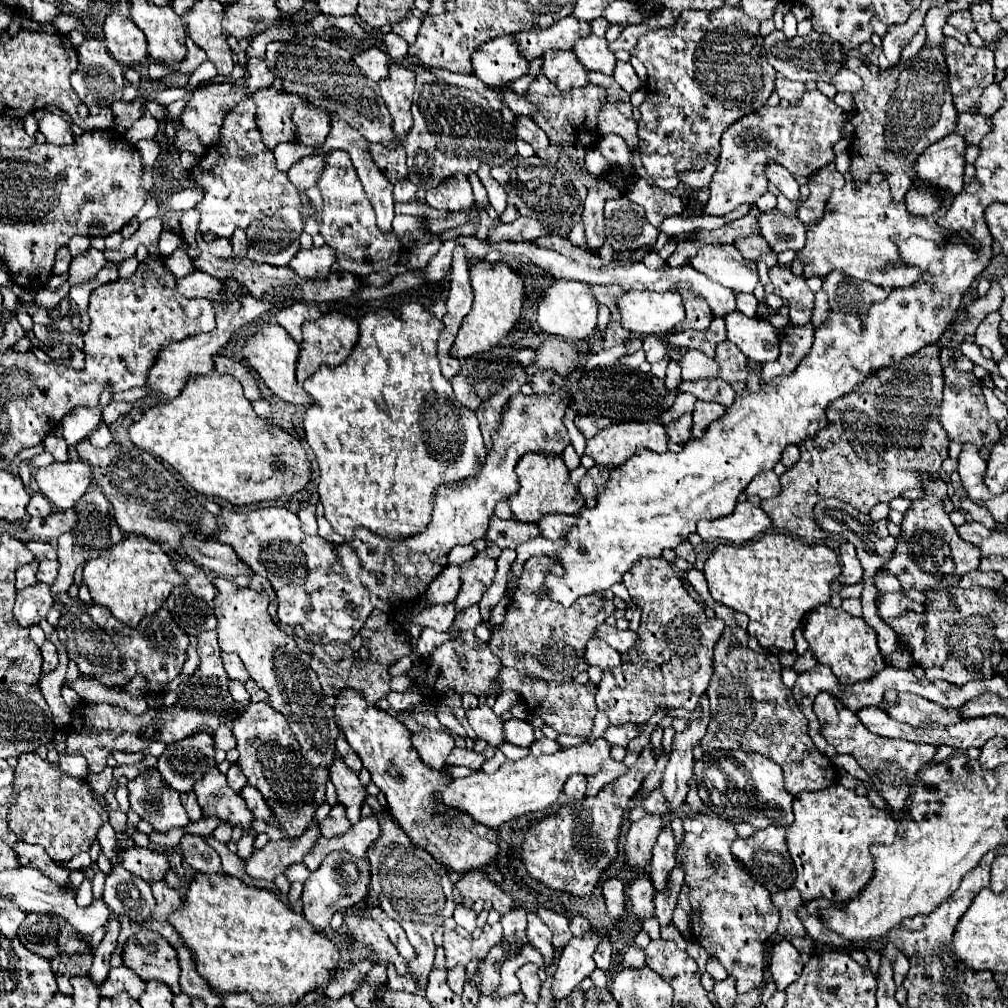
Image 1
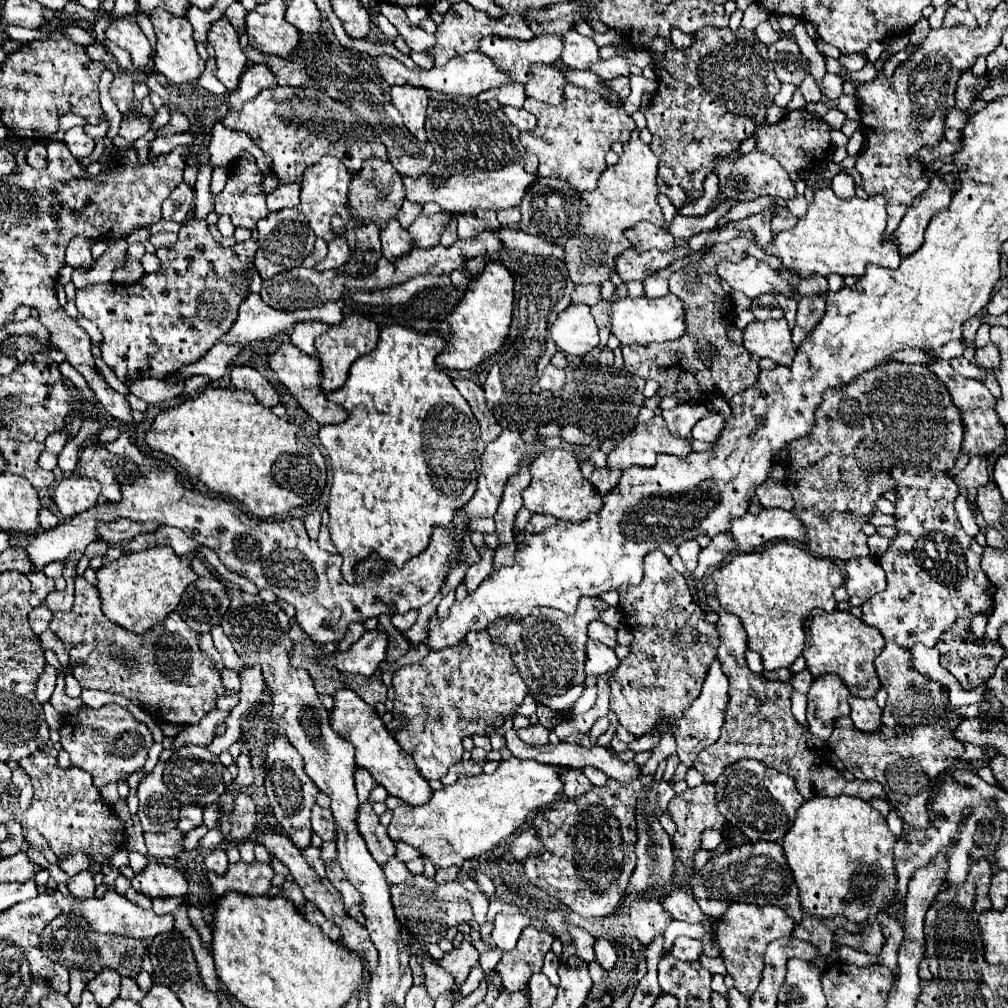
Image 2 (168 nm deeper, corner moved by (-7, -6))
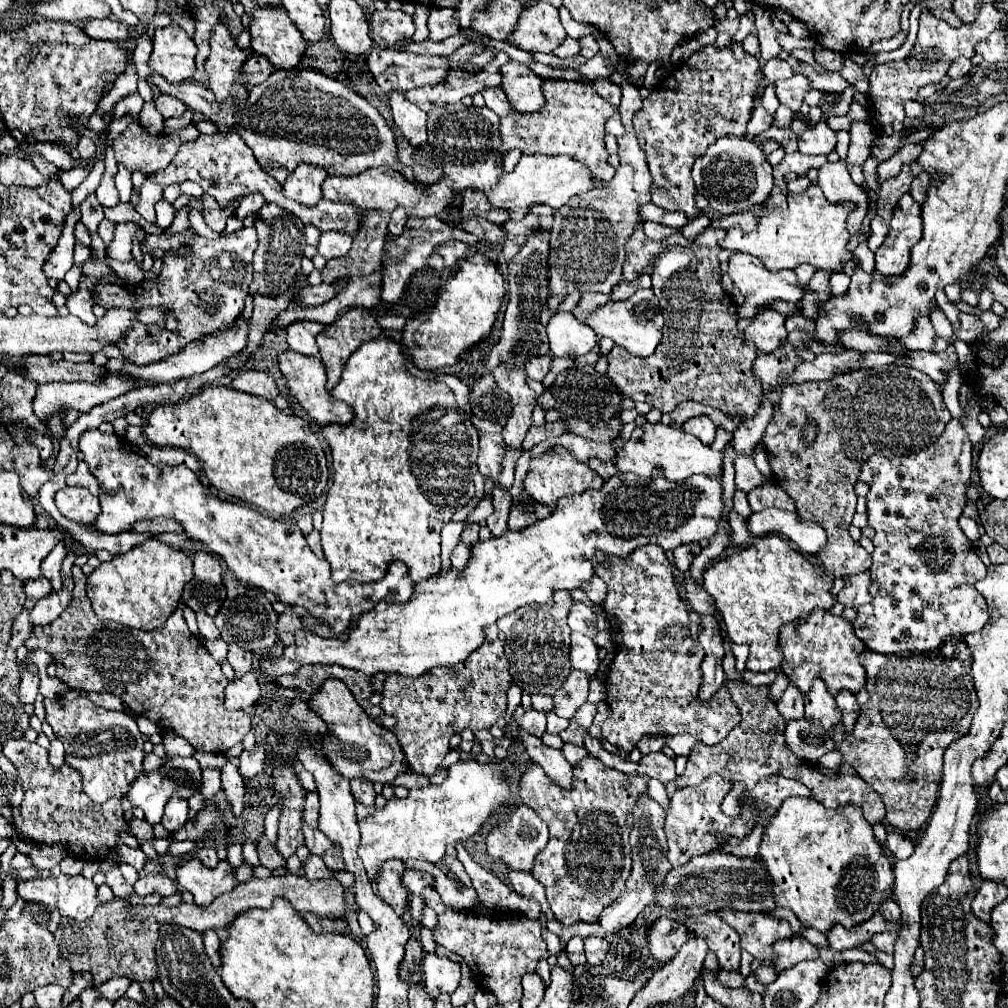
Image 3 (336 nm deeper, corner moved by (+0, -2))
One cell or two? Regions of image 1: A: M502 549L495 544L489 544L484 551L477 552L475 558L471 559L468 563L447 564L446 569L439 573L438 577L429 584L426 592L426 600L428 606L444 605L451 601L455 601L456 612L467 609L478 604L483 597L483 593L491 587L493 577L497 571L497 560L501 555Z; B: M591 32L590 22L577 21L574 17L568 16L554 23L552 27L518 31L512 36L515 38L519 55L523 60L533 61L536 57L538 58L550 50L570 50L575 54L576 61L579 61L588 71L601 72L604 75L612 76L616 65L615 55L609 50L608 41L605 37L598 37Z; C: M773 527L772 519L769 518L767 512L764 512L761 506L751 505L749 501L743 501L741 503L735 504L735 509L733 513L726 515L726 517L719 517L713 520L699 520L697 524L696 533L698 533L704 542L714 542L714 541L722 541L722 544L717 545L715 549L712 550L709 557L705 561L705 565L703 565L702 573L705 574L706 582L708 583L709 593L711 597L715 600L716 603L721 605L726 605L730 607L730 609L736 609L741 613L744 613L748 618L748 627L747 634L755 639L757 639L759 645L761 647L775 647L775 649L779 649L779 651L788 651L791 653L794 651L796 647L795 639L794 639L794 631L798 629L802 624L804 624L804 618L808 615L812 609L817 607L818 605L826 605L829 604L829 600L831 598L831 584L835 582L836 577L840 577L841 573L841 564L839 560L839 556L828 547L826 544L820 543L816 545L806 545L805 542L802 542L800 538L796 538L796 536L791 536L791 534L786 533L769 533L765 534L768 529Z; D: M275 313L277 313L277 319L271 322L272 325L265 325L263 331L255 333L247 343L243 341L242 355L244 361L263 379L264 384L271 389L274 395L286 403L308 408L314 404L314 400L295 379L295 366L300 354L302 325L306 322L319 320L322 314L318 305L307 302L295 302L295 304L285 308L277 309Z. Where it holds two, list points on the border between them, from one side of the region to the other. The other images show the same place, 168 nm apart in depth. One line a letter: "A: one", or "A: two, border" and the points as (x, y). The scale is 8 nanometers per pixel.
A: two, border (461, 565), (461, 585), (454, 599)
B: two, border (591, 33), (580, 37), (570, 47), (570, 50)
C: two, border (764, 534), (762, 533), (740, 544), (723, 543)
D: two, border (273, 322), (277, 323), (299, 344)

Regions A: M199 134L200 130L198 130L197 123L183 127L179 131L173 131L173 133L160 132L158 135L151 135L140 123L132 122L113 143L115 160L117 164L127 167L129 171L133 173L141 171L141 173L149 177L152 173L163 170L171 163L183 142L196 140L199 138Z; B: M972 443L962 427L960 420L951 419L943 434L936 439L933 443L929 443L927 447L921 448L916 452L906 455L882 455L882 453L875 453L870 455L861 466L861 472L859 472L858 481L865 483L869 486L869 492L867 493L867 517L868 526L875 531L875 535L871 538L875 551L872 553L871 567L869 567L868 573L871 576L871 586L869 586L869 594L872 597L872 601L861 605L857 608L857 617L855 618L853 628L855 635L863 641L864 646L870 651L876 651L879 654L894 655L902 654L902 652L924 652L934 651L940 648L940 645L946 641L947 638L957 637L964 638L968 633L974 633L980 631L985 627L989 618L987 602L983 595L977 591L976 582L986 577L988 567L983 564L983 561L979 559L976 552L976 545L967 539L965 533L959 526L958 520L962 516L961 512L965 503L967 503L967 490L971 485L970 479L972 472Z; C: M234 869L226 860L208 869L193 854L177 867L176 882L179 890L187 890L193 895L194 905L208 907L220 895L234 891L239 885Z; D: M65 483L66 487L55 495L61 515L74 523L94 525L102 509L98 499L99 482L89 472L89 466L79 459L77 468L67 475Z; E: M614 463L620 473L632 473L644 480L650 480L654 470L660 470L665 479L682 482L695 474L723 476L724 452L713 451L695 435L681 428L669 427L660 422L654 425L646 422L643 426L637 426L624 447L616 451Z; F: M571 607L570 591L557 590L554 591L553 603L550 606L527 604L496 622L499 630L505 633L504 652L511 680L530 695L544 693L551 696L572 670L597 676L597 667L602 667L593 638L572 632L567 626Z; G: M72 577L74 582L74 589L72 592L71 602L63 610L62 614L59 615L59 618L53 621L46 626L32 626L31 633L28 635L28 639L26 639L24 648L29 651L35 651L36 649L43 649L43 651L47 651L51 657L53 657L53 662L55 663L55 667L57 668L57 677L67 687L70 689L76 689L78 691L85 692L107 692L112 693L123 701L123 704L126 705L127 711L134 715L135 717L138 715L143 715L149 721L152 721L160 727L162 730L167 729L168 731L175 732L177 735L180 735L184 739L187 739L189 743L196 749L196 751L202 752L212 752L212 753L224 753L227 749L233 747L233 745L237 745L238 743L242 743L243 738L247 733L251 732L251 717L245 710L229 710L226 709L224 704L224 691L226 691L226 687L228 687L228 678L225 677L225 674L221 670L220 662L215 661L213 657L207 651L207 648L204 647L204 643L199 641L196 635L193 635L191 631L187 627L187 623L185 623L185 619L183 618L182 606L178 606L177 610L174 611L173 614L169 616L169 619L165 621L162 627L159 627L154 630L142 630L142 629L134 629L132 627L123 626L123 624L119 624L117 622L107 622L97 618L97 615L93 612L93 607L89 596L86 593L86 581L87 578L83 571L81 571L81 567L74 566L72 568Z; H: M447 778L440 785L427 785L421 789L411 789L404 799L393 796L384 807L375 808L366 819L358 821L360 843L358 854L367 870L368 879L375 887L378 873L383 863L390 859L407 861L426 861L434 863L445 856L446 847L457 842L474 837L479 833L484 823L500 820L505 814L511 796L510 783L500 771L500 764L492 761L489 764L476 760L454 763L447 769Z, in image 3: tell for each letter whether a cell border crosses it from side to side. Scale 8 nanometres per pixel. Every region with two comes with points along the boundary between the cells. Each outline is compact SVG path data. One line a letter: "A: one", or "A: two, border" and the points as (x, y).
A: one
B: one
C: one
D: two, border (66, 486), (81, 486), (97, 496)
E: one
F: two, border (572, 632), (569, 635), (569, 657), (572, 669)
G: one
H: one

